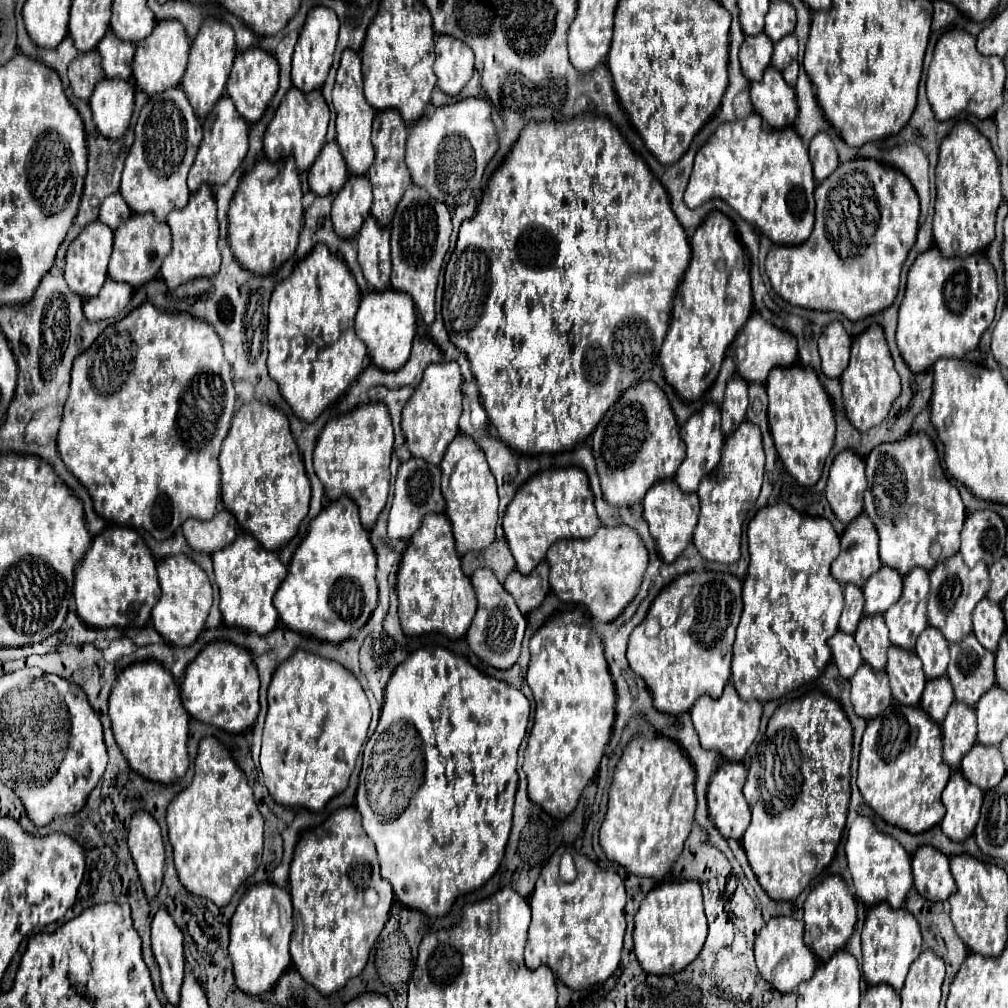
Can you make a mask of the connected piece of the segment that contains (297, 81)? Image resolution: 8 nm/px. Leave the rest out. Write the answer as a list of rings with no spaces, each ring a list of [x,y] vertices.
[[[315,6],[305,20],[305,26],[299,34],[299,40],[295,44],[293,52],[293,86],[297,86],[303,94],[309,94],[313,90],[321,90],[321,86],[327,80],[327,74],[331,70],[333,52],[337,44],[337,32],[339,32],[339,20],[333,10],[325,6]]]

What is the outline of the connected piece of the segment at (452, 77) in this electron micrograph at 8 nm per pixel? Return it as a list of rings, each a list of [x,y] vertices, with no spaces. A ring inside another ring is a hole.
[[[435,36],[437,86],[447,96],[457,96],[473,74],[471,48],[453,36]]]

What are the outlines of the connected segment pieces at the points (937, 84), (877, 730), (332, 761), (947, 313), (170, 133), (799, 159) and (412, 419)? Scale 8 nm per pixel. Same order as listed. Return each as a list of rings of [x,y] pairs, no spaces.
[[[947,30],[937,46],[927,72],[927,98],[937,120],[949,120],[961,112],[991,118],[1003,106],[1005,66],[1001,58],[985,58],[975,48],[975,38],[965,30]]]
[[[893,702],[877,718],[867,722],[867,730],[863,734],[857,786],[863,794],[865,804],[871,806],[881,820],[885,820],[891,826],[897,826],[909,834],[921,834],[921,832],[937,826],[939,820],[947,812],[941,802],[941,792],[945,790],[947,780],[951,776],[951,768],[943,762],[941,754],[943,754],[941,730],[925,714],[925,710],[921,710],[919,706],[901,706],[901,704]]]
[[[297,650],[289,662],[283,662],[273,674],[267,690],[269,712],[265,718],[263,746],[261,746],[261,772],[267,790],[281,806],[299,806],[311,812],[319,812],[333,796],[347,788],[349,776],[355,768],[355,760],[367,738],[371,724],[369,700],[357,682],[357,678],[341,664],[323,656]]]
[[[929,248],[925,254],[919,254],[909,270],[907,290],[903,304],[899,308],[899,326],[897,326],[897,346],[911,372],[929,370],[941,356],[963,358],[967,352],[979,346],[983,332],[995,318],[997,306],[997,280],[991,262],[985,254],[977,252],[973,258],[945,258],[937,248]]]
[[[169,88],[149,98],[135,126],[135,142],[125,160],[119,190],[135,214],[151,212],[157,222],[165,222],[169,212],[185,206],[191,196],[187,188],[187,174],[197,156],[201,138],[201,122],[193,114],[193,108],[181,88]]]
[[[751,114],[743,120],[721,124],[697,152],[683,202],[689,208],[697,208],[713,198],[725,200],[775,244],[793,246],[805,242],[813,230],[813,190],[815,178],[799,134],[791,126],[773,130],[761,122],[759,114]]]
[[[439,362],[429,364],[425,368],[421,384],[415,388],[415,394],[407,402],[403,410],[401,428],[407,440],[407,446],[413,456],[423,458],[431,464],[441,464],[445,454],[445,446],[457,436],[459,432],[459,416],[461,416],[461,384],[463,376],[457,362]]]

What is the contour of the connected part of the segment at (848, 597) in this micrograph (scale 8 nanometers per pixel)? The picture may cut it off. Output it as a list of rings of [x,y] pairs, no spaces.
[[[847,584],[845,586],[845,608],[841,614],[839,628],[847,634],[853,634],[857,630],[857,624],[861,618],[863,618],[863,592],[861,592],[861,588]]]

